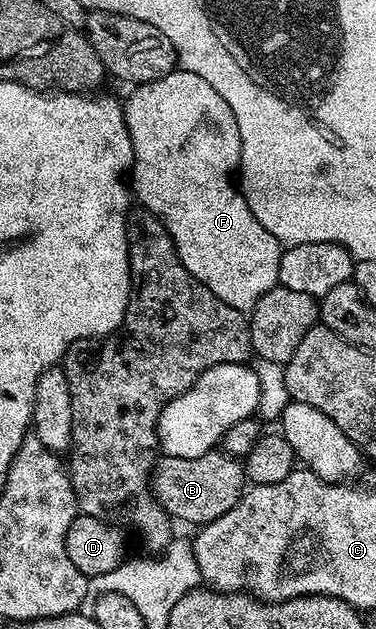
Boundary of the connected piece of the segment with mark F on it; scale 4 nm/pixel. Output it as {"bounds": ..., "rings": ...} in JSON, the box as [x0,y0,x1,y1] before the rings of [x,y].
{"bounds":[123,67,283,311],"rings":[[[180,67],[175,68],[165,78],[155,79],[154,82],[143,82],[132,91],[134,93],[129,98],[124,98],[123,108],[125,110],[125,122],[129,128],[131,143],[133,144],[131,193],[136,204],[138,201],[141,204],[138,206],[144,212],[153,214],[154,217],[158,217],[165,224],[165,230],[169,232],[175,243],[175,251],[179,255],[183,267],[187,267],[187,271],[195,280],[203,283],[203,287],[207,287],[219,299],[223,299],[223,303],[242,311],[252,310],[261,296],[266,295],[272,288],[278,286],[279,259],[283,252],[283,245],[282,242],[275,239],[275,235],[271,235],[271,231],[267,231],[267,227],[263,227],[263,223],[259,223],[259,219],[253,217],[253,212],[245,202],[244,193],[235,184],[235,174],[238,172],[241,163],[241,136],[233,108],[227,103],[227,99],[223,99],[223,95],[219,95],[219,91],[215,91],[215,87],[211,87],[211,83],[207,83],[207,79],[199,79],[199,75]]]}

